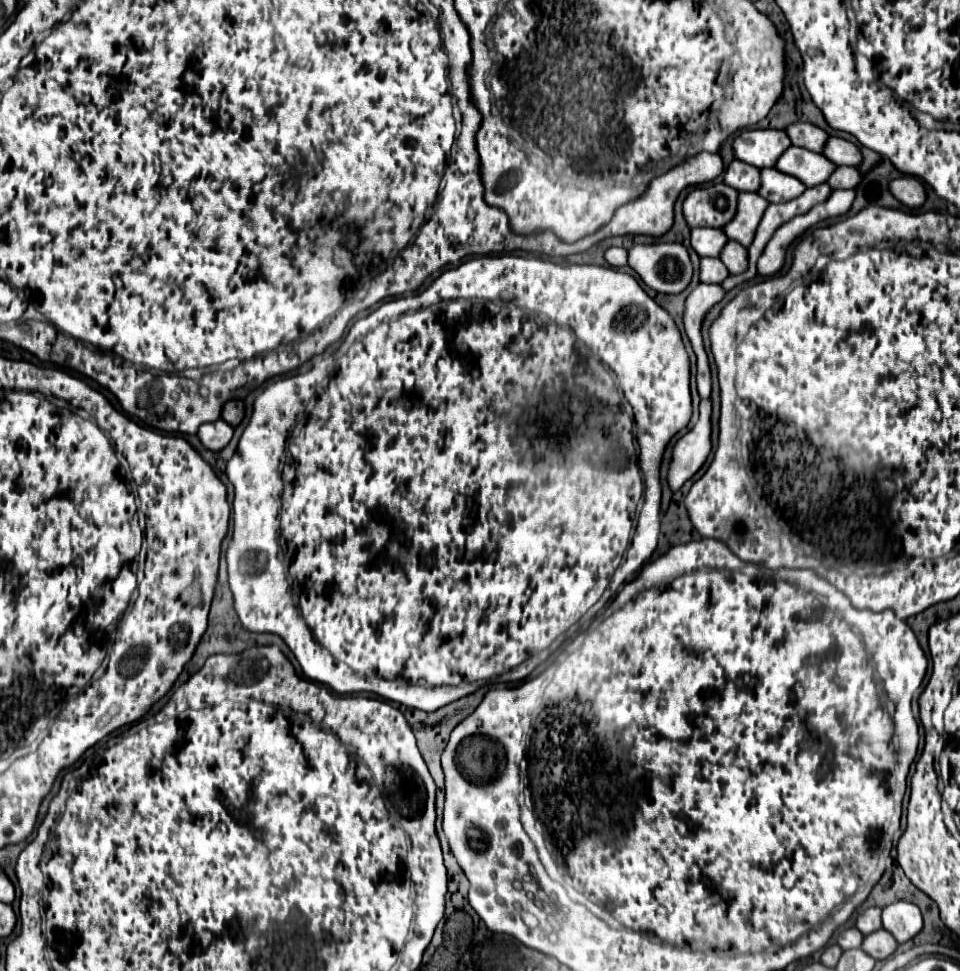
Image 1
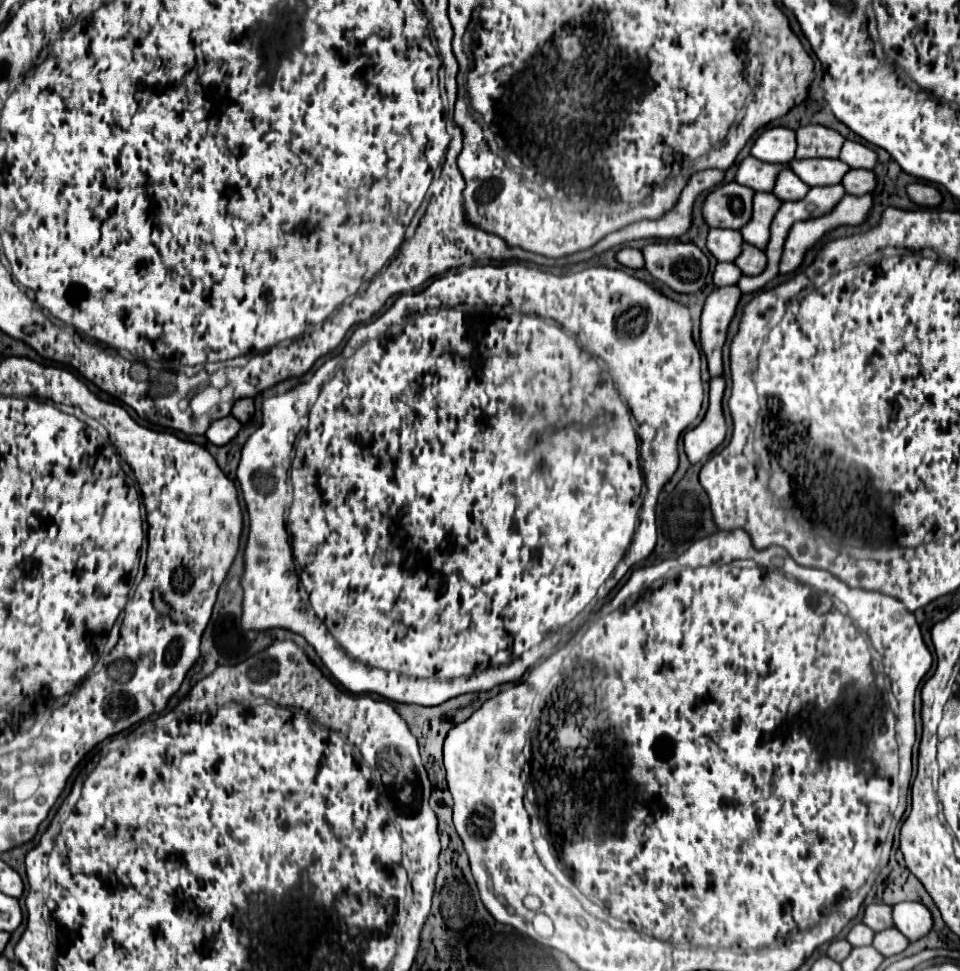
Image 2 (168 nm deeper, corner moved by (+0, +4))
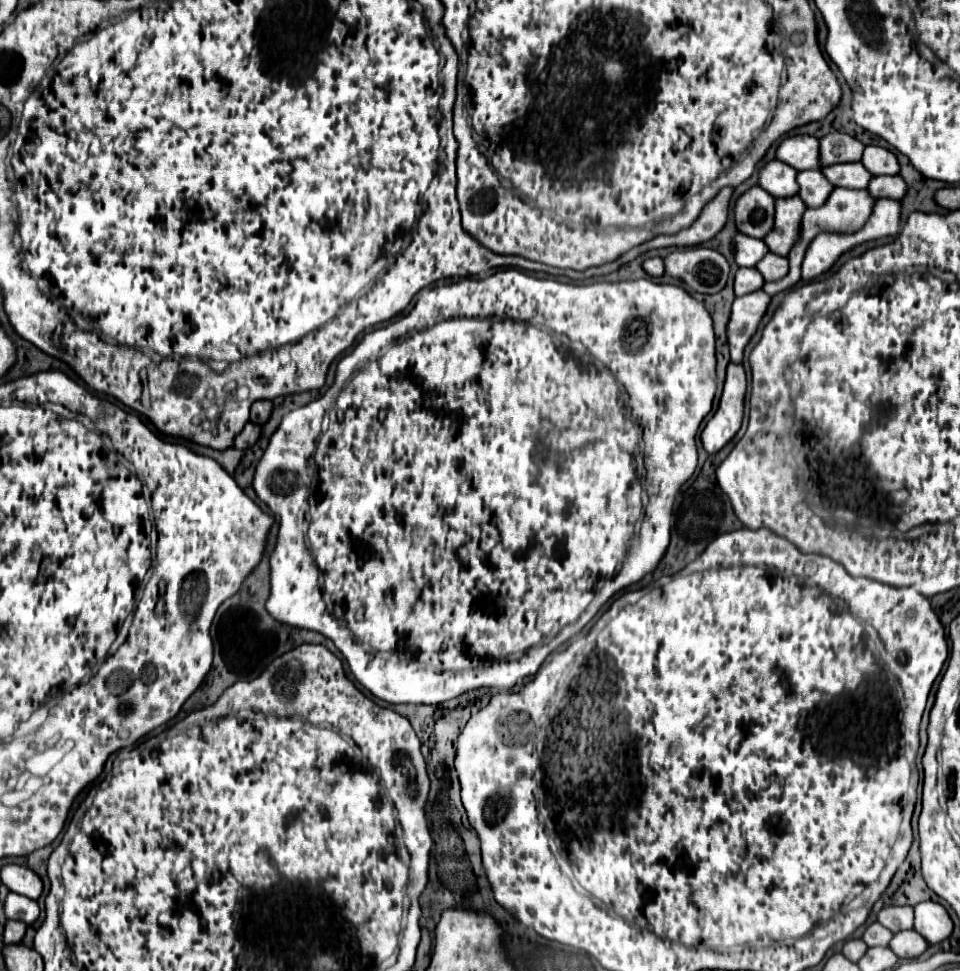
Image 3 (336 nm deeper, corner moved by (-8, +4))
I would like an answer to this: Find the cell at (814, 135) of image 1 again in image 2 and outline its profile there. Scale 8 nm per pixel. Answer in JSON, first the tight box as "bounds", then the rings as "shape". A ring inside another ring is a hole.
{"bounds":[796,125,844,159],"shape":[[[806,125],[796,129],[796,159],[806,159],[806,157],[832,157],[836,159],[840,153],[840,147],[844,143],[844,137],[828,129],[824,125]]]}

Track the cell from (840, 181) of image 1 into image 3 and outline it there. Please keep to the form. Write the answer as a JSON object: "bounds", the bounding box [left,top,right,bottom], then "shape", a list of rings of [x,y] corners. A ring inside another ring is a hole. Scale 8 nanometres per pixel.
{"bounds":[868,175,906,199],"shape":[[[882,175],[882,177],[874,177],[868,185],[868,191],[872,197],[888,197],[888,199],[904,199],[904,193],[906,193],[906,183],[900,175]]]}

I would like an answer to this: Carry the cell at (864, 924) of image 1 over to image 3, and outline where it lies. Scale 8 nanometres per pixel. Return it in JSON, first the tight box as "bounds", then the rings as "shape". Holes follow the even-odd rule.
{"bounds":[878,907,914,933],"shape":[[[884,907],[878,913],[878,923],[888,927],[892,933],[914,927],[914,909],[912,907]]]}

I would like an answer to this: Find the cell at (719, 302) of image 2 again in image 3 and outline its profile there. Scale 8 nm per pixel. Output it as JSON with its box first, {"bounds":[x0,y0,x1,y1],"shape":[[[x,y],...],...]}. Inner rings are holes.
{"bounds":[728,291,770,363],"shape":[[[754,291],[742,297],[736,297],[732,305],[732,315],[728,323],[728,345],[730,345],[730,357],[734,363],[740,363],[744,357],[744,347],[756,333],[768,305],[770,295],[764,291]]]}

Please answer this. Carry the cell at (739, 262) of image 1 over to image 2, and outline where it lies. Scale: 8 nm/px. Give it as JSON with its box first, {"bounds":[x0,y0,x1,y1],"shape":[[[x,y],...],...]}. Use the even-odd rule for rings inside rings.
{"bounds":[734,243,766,275],"shape":[[[744,243],[744,249],[742,249],[740,257],[736,257],[734,263],[742,269],[744,275],[758,275],[760,271],[764,271],[766,257],[764,257],[764,251],[756,249],[754,245]]]}

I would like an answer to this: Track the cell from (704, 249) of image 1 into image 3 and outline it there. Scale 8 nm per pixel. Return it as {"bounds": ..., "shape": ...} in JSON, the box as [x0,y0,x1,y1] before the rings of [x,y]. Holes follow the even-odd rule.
{"bounds":[734,233,770,267],"shape":[[[738,233],[734,237],[734,259],[740,267],[756,267],[756,263],[768,253],[770,249],[762,239],[754,239],[748,235]]]}

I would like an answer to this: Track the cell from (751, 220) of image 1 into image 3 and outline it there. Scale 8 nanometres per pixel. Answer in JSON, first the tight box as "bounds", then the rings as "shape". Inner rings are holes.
{"bounds":[766,197,806,255],"shape":[[[800,197],[776,199],[776,223],[774,229],[766,235],[766,245],[776,255],[788,255],[792,249],[792,241],[796,241],[796,229],[800,229],[800,213],[804,213],[806,205]]]}

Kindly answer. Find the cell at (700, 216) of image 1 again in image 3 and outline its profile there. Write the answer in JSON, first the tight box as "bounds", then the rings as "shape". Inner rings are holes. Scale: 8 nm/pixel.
{"bounds":[734,187,776,239],"shape":[[[762,187],[748,189],[734,207],[738,231],[756,239],[764,239],[774,225],[774,203],[776,199]]]}

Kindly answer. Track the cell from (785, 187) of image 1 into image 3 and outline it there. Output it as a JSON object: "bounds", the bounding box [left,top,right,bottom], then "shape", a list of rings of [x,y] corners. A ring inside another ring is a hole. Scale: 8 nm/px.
{"bounds":[798,171,834,207],"shape":[[[800,171],[798,173],[798,185],[800,185],[800,197],[808,207],[820,207],[828,199],[828,193],[832,193],[834,185],[824,177],[822,171]]]}

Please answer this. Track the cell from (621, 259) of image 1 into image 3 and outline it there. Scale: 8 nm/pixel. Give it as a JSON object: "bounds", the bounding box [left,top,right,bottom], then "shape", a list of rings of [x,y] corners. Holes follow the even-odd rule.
{"bounds":[644,257,664,277],"shape":[[[660,257],[646,259],[646,261],[644,261],[644,271],[646,271],[650,277],[662,277],[662,275],[664,275],[664,261],[662,261]]]}

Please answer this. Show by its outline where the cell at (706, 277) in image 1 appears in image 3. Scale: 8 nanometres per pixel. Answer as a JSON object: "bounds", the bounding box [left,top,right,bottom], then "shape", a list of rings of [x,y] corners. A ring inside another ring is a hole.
{"bounds":[734,267,764,297],"shape":[[[740,267],[734,279],[734,291],[738,297],[758,291],[764,285],[764,277],[756,271],[756,269],[748,269],[748,267]]]}

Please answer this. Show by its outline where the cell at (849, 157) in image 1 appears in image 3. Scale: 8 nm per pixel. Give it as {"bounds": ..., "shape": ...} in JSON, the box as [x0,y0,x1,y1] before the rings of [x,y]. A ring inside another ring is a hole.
{"bounds":[862,145,900,175],"shape":[[[868,145],[862,155],[862,165],[872,173],[872,175],[898,175],[900,165],[898,159],[892,151],[876,145]]]}

